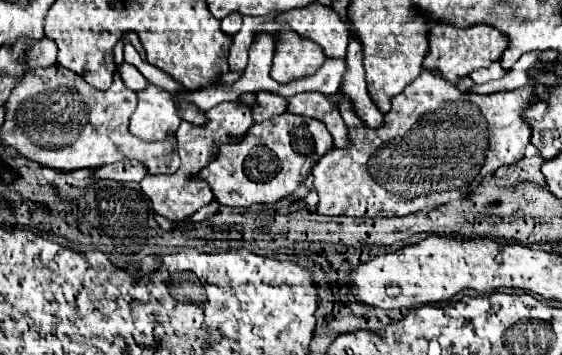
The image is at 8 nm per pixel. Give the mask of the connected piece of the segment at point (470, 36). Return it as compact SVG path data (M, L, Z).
M435 22L429 32L429 54L425 56L423 68L431 70L431 72L437 70L445 80L459 86L459 80L463 76L471 74L475 68L489 66L491 62L499 60L507 46L509 46L507 34L503 34L495 26L477 24L477 26L469 26L469 28L457 28L447 22Z

